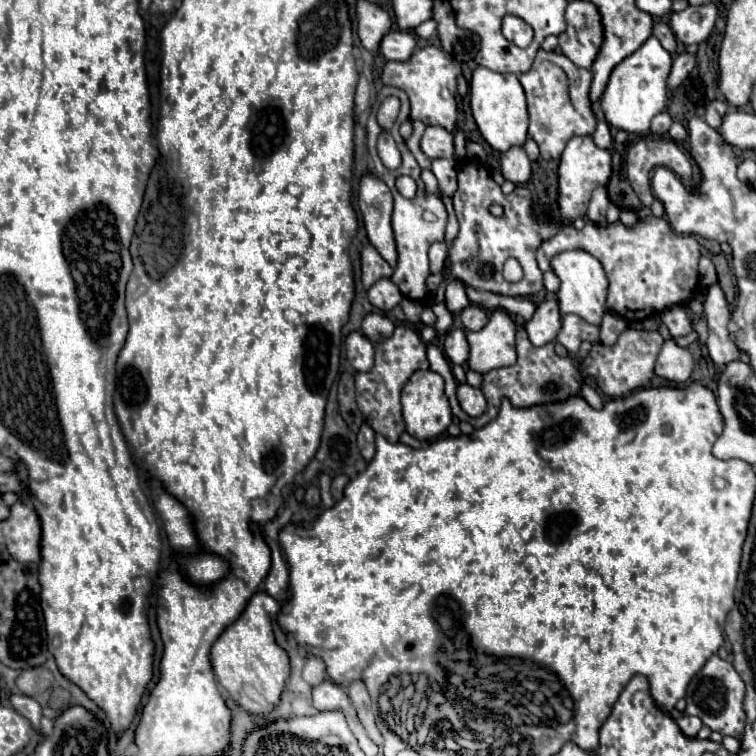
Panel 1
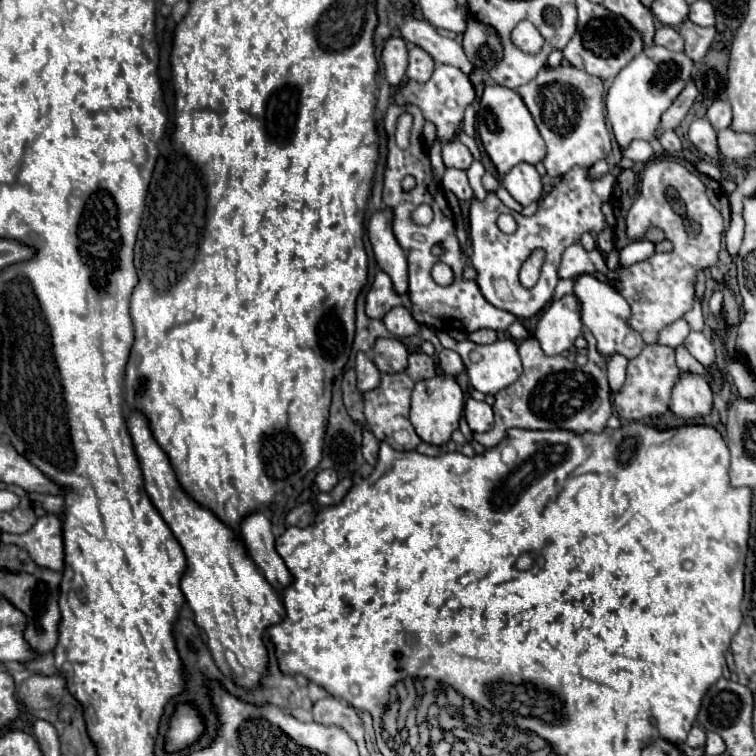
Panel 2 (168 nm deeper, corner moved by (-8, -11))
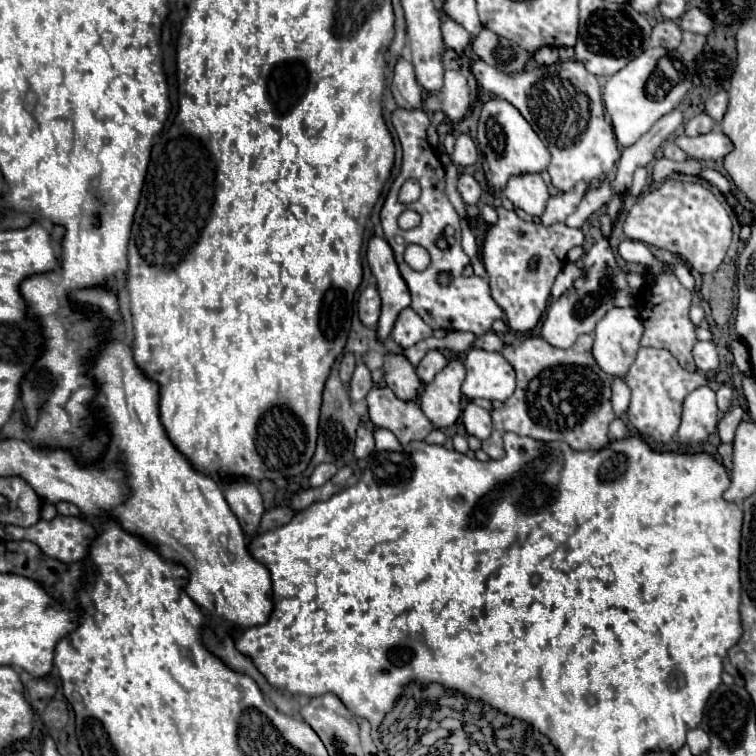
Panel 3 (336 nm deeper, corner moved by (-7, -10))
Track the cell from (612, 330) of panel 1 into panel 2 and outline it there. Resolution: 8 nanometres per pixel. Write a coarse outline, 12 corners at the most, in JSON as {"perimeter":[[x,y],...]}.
{"perimeter":[[616,353],[608,359],[610,389],[618,391],[626,379],[628,359]]}

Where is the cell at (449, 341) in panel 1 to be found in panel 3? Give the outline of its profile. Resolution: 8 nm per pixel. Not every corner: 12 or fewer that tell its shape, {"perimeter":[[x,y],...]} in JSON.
{"perimeter":[[429,350],[415,368],[423,384],[447,366],[441,350]]}

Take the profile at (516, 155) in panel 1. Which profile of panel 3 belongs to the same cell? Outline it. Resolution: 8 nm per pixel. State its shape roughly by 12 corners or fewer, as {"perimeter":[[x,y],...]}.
{"perimeter":[[539,174],[509,180],[503,196],[541,216],[549,190]]}

